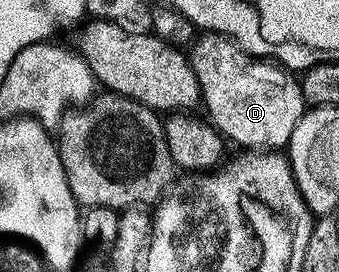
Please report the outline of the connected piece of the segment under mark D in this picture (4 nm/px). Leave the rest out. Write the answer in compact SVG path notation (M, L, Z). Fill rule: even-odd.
M204 32L199 37L190 49L190 61L198 76L203 109L208 109L207 121L229 143L237 142L248 152L276 152L287 147L306 109L297 75L267 57L248 53L224 34Z

